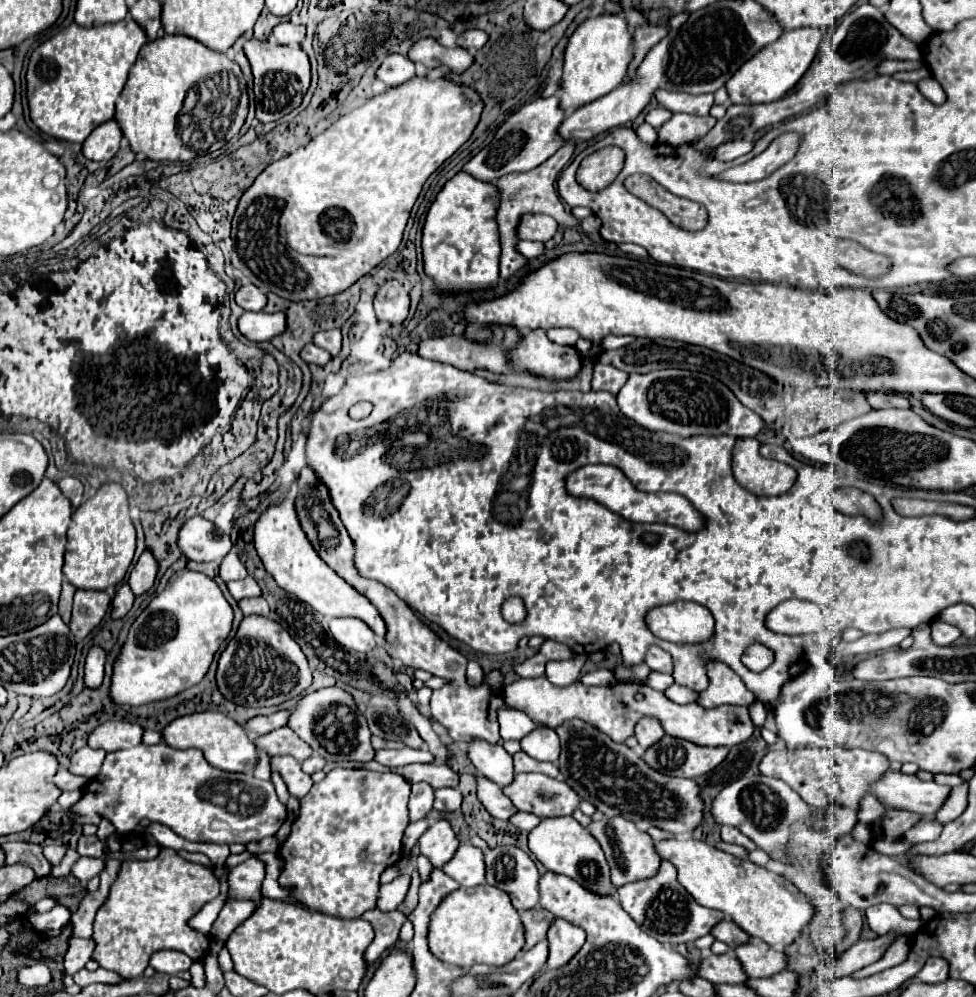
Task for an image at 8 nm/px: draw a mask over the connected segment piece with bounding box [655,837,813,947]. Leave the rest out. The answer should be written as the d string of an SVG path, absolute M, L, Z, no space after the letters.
M663 839L655 841L655 849L661 859L667 859L675 865L677 879L699 905L729 915L751 937L759 937L771 947L777 943L793 943L813 917L809 899L795 885L777 873L751 863L749 859L729 855L699 839Z

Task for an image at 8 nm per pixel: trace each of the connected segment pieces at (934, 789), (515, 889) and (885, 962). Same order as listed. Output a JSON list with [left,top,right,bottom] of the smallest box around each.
[[873,771,949,817],[483,845,539,911],[853,937,909,979]]

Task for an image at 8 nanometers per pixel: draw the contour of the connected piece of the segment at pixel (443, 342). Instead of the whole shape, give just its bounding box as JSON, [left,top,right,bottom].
[419,335,507,381]

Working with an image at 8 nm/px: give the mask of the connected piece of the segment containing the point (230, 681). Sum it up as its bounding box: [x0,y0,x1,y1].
[215,615,311,707]

